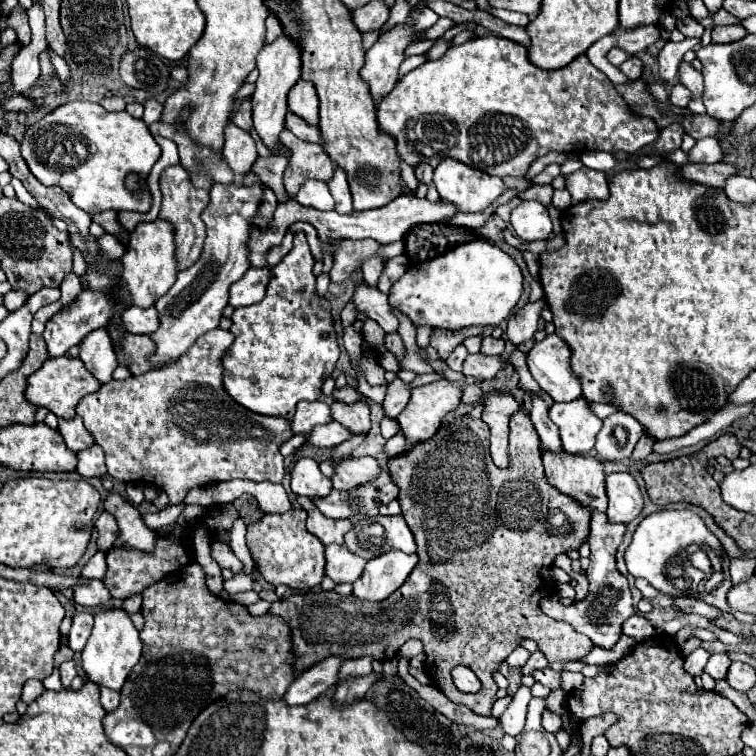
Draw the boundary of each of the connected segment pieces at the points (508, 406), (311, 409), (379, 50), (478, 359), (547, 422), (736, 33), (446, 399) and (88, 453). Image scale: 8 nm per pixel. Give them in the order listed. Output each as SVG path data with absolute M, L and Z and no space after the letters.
M493 391L485 399L485 411L483 411L481 419L491 429L491 457L497 467L507 467L507 463L509 463L509 419L517 411L519 411L519 403L513 395Z
M301 401L297 405L297 413L291 421L291 429L295 435L307 435L315 425L323 425L329 423L331 415L329 415L329 405L323 401Z
M425 7L425 9L421 9L419 15L415 15L415 19L413 19L415 25L413 25L413 27L407 25L407 23L411 21L411 17L409 17L405 23L401 23L401 25L393 27L391 31L379 35L379 39L375 41L375 45L367 51L367 55L365 55L365 65L363 65L363 69L361 69L361 79L369 85L369 91L371 91L373 97L383 97L383 95L391 93L391 89L395 87L397 77L399 77L399 75L397 75L399 65L401 65L403 59L405 59L405 57L403 57L403 51L405 51L405 47L411 43L411 37L413 37L417 31L425 31L425 29L429 29L431 25L435 25L437 19L439 19L439 15L437 15L435 11L429 11L429 9Z
M483 353L477 355L467 355L465 363L463 363L463 373L467 375L465 383L473 383L479 379L493 379L497 377L501 371L505 371L507 361L497 357L487 357Z
M533 395L533 409L529 413L539 437L541 437L541 449L549 453L563 453L561 441L559 441L559 429L555 423L549 419L549 407L539 395Z
M727 25L727 27L715 27L711 31L713 43L735 43L739 39L743 39L747 35L747 31L741 25Z
M435 381L411 389L405 411L397 417L409 443L419 443L435 435L441 419L459 405L463 381Z
M99 445L77 453L77 473L81 477L103 477L107 473L103 449L99 449Z

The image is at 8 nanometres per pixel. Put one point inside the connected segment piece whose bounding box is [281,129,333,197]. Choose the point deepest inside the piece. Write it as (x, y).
(309, 161)

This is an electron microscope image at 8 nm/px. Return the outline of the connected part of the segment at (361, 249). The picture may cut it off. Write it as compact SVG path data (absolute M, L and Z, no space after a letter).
M335 239L329 241L331 247L335 247L333 255L333 267L329 271L331 281L345 281L355 269L361 267L361 263L369 257L379 257L379 247L383 247L379 241L371 239Z

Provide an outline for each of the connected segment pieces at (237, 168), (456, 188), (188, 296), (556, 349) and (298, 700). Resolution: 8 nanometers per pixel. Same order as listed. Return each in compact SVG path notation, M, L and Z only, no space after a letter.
M229 123L225 129L223 157L233 171L231 185L243 187L243 179L251 173L251 167L255 165L255 161L259 157L253 137L249 133L245 133L243 129L239 129L237 125Z
M451 157L437 165L433 183L445 201L451 201L463 213L483 211L505 189L501 177L493 177L479 169L471 169Z
M215 183L211 187L211 199L207 209L201 213L201 219L207 227L205 247L199 261L177 275L175 285L167 295L159 297L155 303L161 319L161 327L151 333L151 339L157 345L155 355L151 357L153 365L173 363L181 353L185 353L193 341L219 327L221 313L229 301L229 287L239 281L251 267L249 261L249 239L255 227L255 215L265 193L263 183L253 183L243 189L231 189L231 185Z
M547 335L527 353L533 379L555 401L575 401L581 397L581 383L571 371L569 357L569 347L557 335Z
M329 657L317 663L315 667L299 673L295 681L289 685L287 693L283 695L283 701L287 705L307 705L315 701L335 685L339 665L339 657Z

